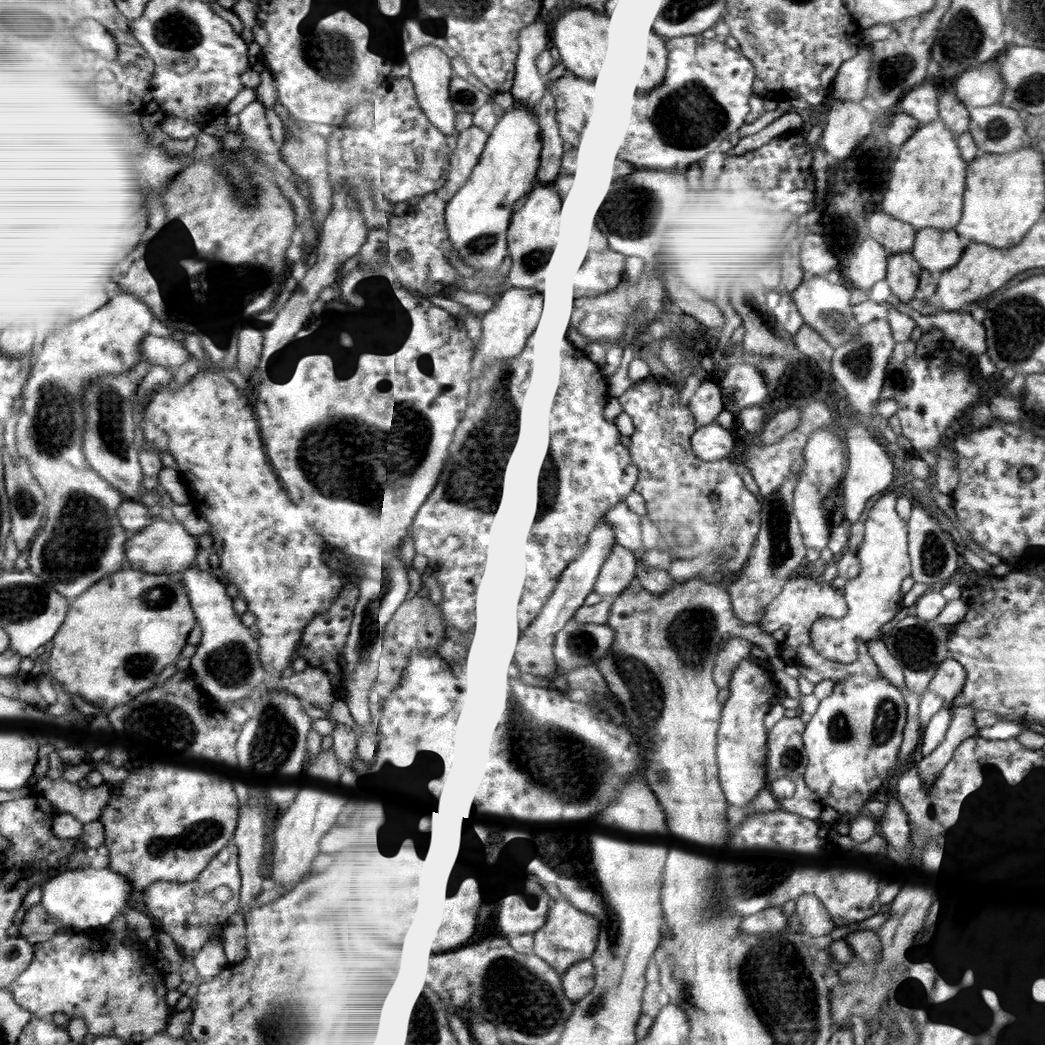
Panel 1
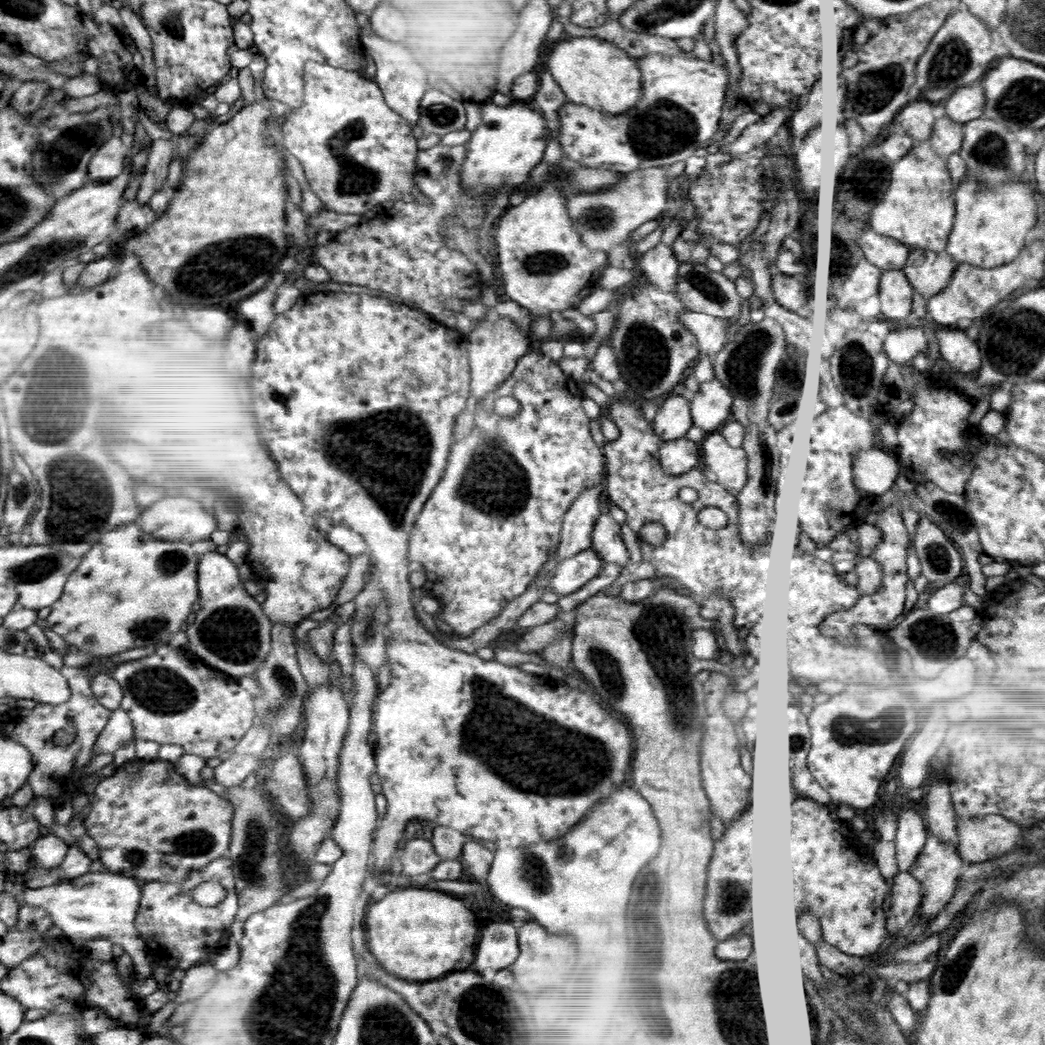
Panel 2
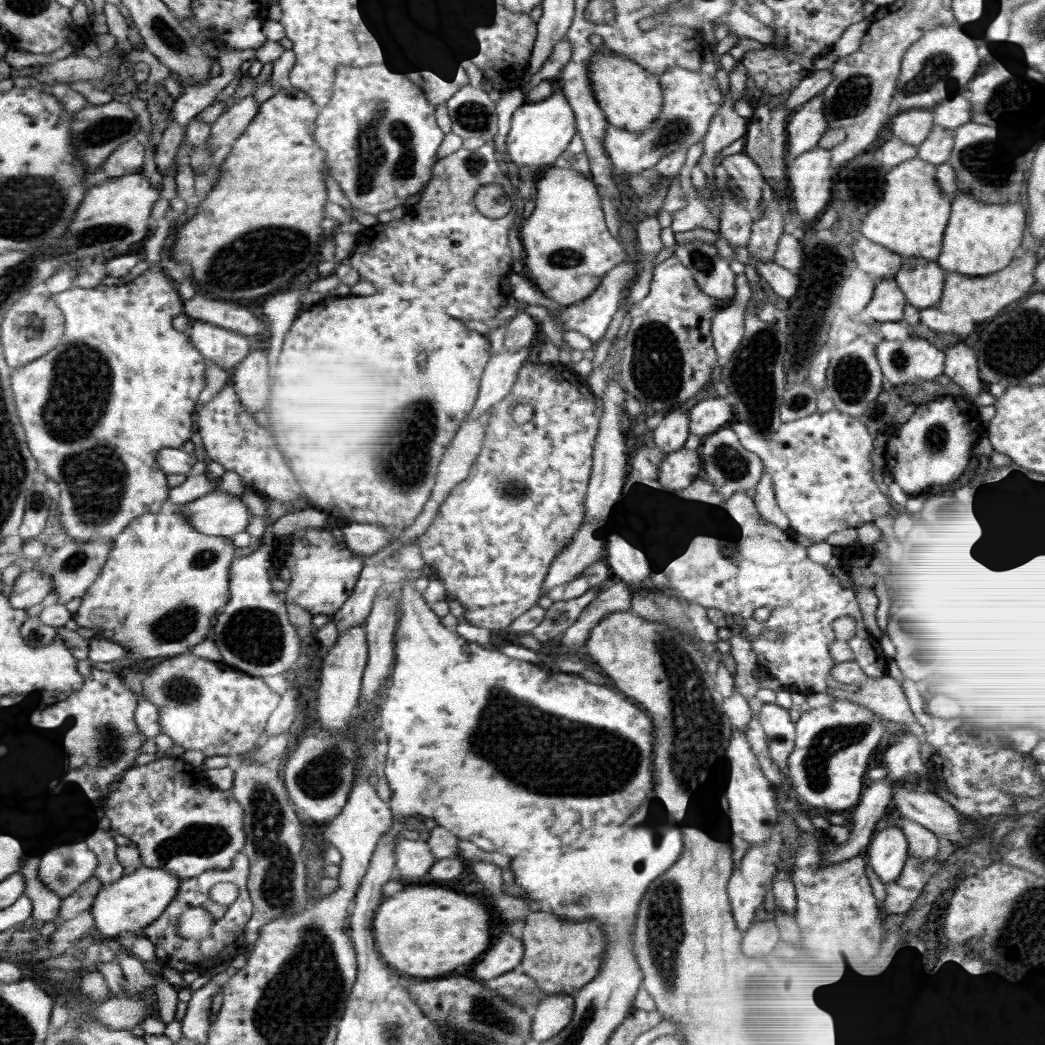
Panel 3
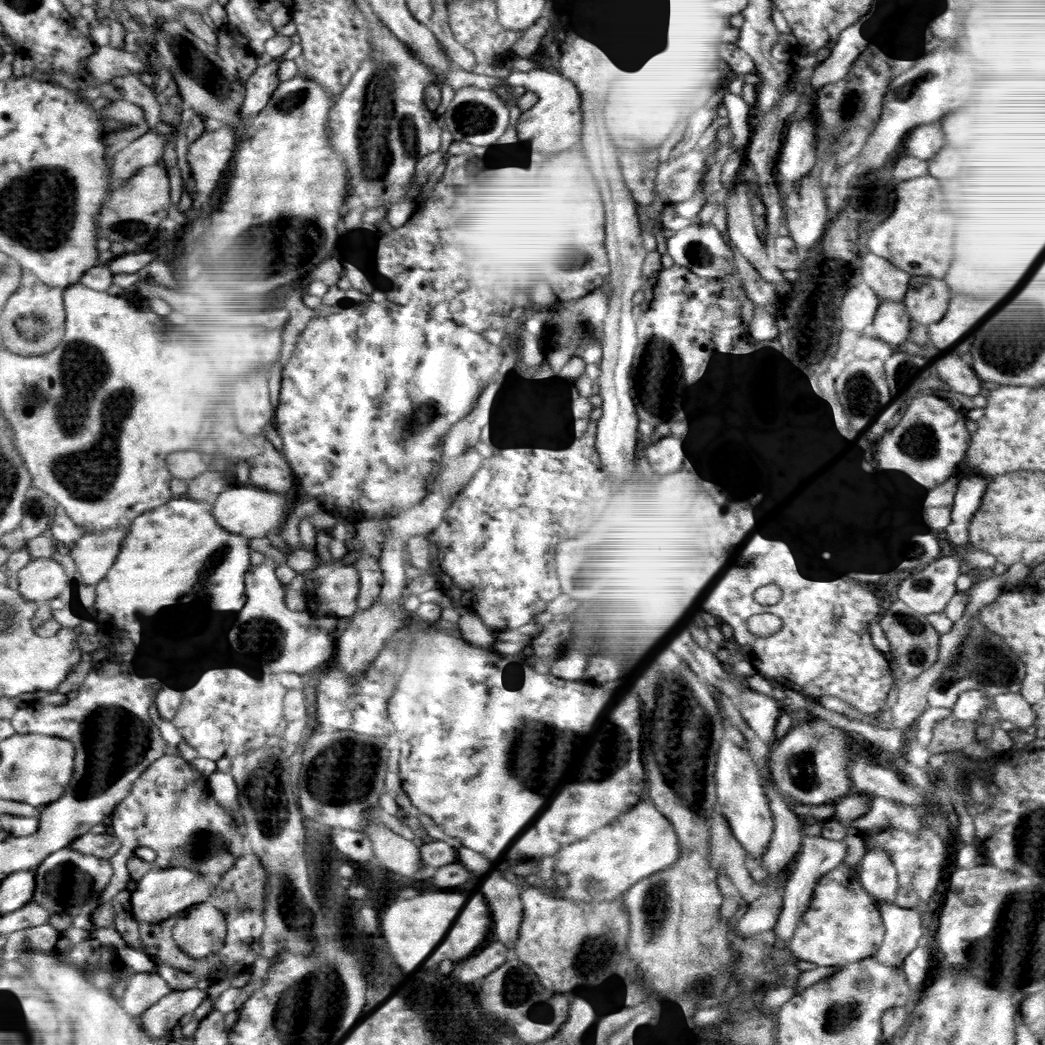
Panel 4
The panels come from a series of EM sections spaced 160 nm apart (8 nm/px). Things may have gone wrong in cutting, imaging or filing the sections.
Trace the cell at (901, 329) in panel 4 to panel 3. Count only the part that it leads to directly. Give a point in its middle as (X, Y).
(889, 303)

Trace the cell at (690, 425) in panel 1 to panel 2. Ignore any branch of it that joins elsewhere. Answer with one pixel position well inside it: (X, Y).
(713, 563)

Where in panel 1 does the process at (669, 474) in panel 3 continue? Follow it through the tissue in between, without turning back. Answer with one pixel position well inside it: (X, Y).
(712, 442)

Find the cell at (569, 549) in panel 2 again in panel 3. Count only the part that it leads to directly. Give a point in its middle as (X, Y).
(608, 477)

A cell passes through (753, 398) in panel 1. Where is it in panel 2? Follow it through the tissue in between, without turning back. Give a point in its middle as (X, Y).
(712, 408)

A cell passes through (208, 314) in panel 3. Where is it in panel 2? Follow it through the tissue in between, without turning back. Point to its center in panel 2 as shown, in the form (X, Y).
(213, 324)

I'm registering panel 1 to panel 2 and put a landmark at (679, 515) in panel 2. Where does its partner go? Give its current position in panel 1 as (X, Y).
(705, 516)

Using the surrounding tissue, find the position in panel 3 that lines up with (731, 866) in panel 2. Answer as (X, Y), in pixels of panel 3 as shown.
(751, 866)

